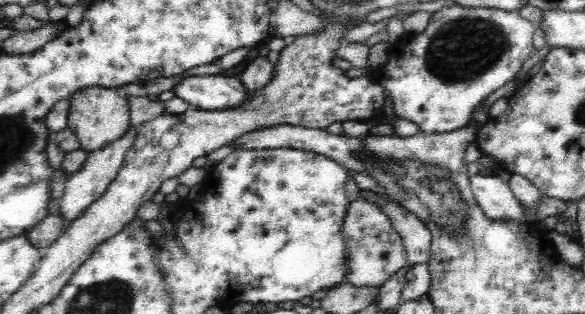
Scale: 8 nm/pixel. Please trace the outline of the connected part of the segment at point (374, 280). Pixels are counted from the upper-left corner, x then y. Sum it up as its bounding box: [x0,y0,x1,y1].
[341,197,408,290]

